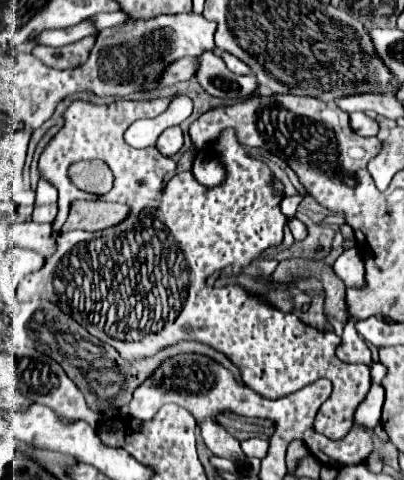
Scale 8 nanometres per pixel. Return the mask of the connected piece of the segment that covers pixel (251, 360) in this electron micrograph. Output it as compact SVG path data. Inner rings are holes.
M157 98L149 102L119 100L113 104L97 106L85 100L77 100L65 112L65 124L57 136L47 144L39 158L41 178L49 180L59 190L59 208L69 210L71 202L87 200L87 192L75 188L67 170L73 162L79 160L103 160L113 176L115 186L109 194L101 196L103 200L117 200L131 206L131 216L127 222L103 230L103 232L67 232L53 234L57 240L57 250L45 260L43 268L29 274L21 286L21 300L25 298L45 298L55 302L63 312L71 314L79 324L83 324L93 336L115 346L125 360L151 356L167 344L175 344L183 338L201 340L213 348L225 352L241 368L243 382L265 398L283 398L303 384L313 382L315 378L329 378L333 382L333 392L329 402L321 405L314 420L314 429L325 434L331 440L341 440L353 428L353 412L357 404L365 400L371 388L369 366L365 364L345 364L335 356L339 338L335 332L317 330L303 324L295 314L285 314L271 306L265 300L257 300L239 284L227 284L221 288L207 286L207 276L223 268L241 268L257 258L265 248L275 246L283 240L285 216L279 208L283 194L273 188L273 172L261 160L251 158L237 141L233 130L221 132L212 151L223 163L227 178L223 184L207 188L199 184L191 172L181 172L169 178L175 170L175 162L159 154L157 148L135 150L123 140L123 132L139 118L155 118L169 106L167 98Z

